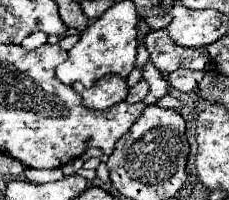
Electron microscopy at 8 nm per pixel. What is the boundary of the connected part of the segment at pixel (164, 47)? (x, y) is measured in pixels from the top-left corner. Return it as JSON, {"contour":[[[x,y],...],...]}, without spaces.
{"contour":[[[164,28],[148,32],[144,44],[150,54],[150,62],[162,74],[170,74],[178,68],[188,68],[188,70],[212,68],[212,58],[208,58],[206,48],[182,48],[170,40]]]}

